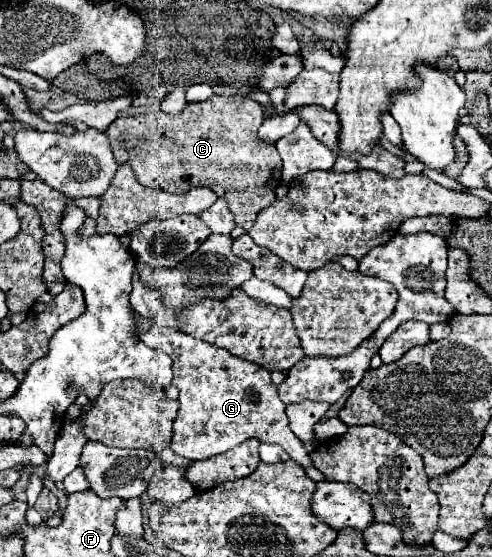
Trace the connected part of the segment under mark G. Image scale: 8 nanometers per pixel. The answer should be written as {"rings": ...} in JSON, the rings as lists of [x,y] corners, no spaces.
{"rings":[[[155,324],[147,334],[143,334],[141,340],[151,348],[163,350],[173,360],[173,384],[179,388],[179,412],[173,422],[171,450],[177,456],[183,456],[187,460],[205,460],[209,456],[221,454],[221,452],[241,444],[243,440],[249,440],[255,436],[261,442],[283,446],[287,450],[287,454],[291,456],[291,460],[295,460],[297,464],[301,464],[305,468],[313,466],[303,442],[289,430],[285,404],[279,400],[277,388],[273,386],[269,372],[263,366],[251,364],[237,356],[231,356],[231,352],[227,352],[215,344],[193,338],[181,330],[167,330],[159,324]]]}

